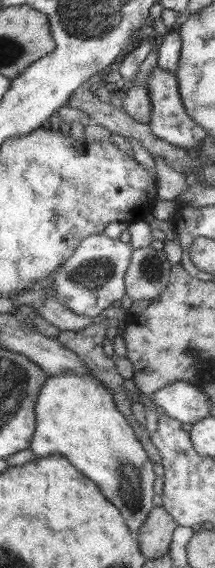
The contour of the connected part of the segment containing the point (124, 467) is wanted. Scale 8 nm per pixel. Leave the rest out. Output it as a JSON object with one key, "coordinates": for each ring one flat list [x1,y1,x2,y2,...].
{"coordinates":[[55,374,48,376,39,386,39,392,34,404,35,430,31,434,29,450,35,457,61,455,71,463,83,476,97,484,101,494,111,502,124,518,125,526,133,534,137,533,147,513,153,504,153,480,151,459,147,456,141,442,135,438,131,424,123,417,114,406,112,393,91,374]]}

